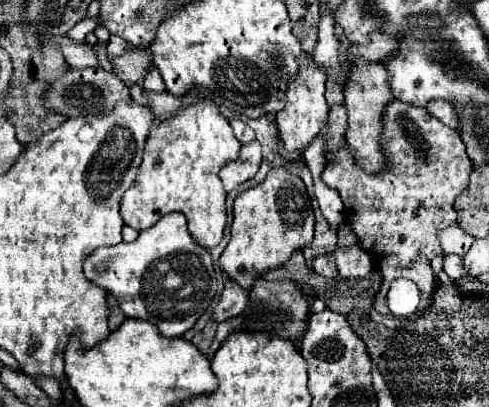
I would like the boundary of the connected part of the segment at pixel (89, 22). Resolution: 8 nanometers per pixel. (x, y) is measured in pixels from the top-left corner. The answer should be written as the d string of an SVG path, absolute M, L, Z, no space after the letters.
M83 19L83 21L79 21L79 23L67 33L67 37L69 37L71 41L75 41L75 43L83 43L85 37L87 37L87 33L91 33L95 27L97 27L97 19Z

